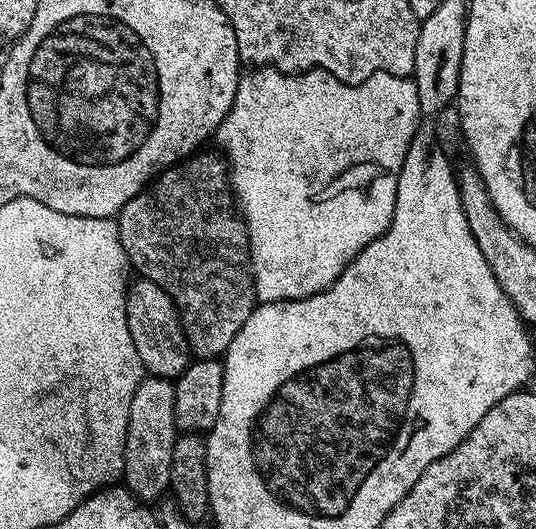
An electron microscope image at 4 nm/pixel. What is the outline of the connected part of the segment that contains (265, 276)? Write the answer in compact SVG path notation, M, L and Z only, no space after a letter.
M265 65L241 76L232 109L224 117L216 132L217 146L224 156L230 173L230 188L234 191L236 206L246 221L246 232L250 238L250 268L254 271L254 294L259 304L282 303L286 299L307 299L309 295L328 289L344 273L344 269L372 241L386 232L396 209L396 185L400 181L400 169L404 157L418 129L420 112L418 94L413 78L378 71L369 75L362 83L345 83L327 71L313 70L287 73Z

